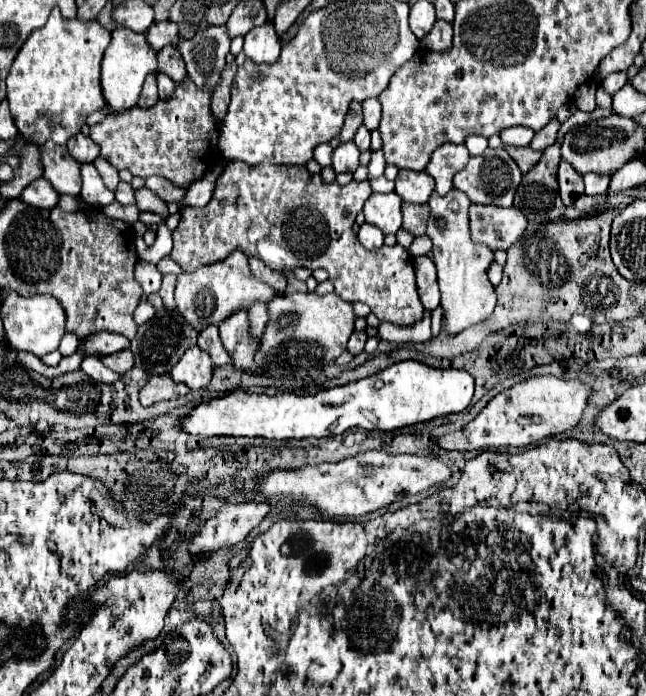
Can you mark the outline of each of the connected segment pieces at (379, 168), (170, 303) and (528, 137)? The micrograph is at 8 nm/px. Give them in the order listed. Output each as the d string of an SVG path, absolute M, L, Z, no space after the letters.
M377 150L377 152L371 152L371 162L367 166L369 170L369 182L377 176L383 176L383 170L385 170L385 160L383 160L383 152Z
M175 274L163 276L163 284L161 284L161 290L159 290L159 296L161 296L163 304L165 304L165 308L169 308L169 310L175 310L175 308L177 308L177 306L175 306L175 300L173 300L173 292L175 292L175 286L177 286L175 280L177 280Z
M513 126L513 128L505 128L501 130L501 140L505 146L515 146L515 148L523 148L529 146L529 142L533 140L533 130L523 128L523 126Z

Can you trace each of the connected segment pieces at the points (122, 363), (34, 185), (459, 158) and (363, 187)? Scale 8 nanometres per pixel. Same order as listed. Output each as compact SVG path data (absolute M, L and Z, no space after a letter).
M127 348L127 350L121 350L121 352L117 352L117 354L111 354L111 356L105 356L103 358L103 364L107 366L107 368L111 368L113 372L117 372L117 374L125 374L125 372L129 372L131 368L133 368L133 352Z
M37 178L23 190L19 200L29 206L37 206L37 208L53 208L57 206L59 196L45 178Z
M445 144L431 154L425 172L435 180L437 194L445 196L453 188L453 176L467 166L469 158L465 144Z
M229 162L223 174L215 182L213 196L207 206L181 208L179 226L173 230L171 258L181 266L183 272L193 272L205 264L225 260L231 250L239 248L247 256L261 258L277 272L293 272L295 268L323 268L329 272L329 280L335 292L347 302L363 302L381 322L395 326L411 326L423 318L423 306L417 296L417 284L413 274L413 258L399 244L381 246L379 250L365 250L355 232L355 216L363 210L365 200L373 194L369 182L349 182L347 186L325 184L319 174L309 174L305 166L249 166L245 162Z

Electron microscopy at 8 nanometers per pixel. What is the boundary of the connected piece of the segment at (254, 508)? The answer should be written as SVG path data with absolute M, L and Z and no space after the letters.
M247 502L247 504L225 504L219 508L219 514L201 528L199 534L191 540L191 554L193 558L197 556L207 556L221 546L233 546L241 540L247 538L247 534L259 526L259 522L265 518L269 512L267 504L263 502Z

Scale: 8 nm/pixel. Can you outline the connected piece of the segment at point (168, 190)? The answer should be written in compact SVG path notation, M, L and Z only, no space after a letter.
M151 176L151 178L147 180L147 186L149 186L155 194L159 194L159 198L165 200L167 204L179 204L179 202L185 198L185 192L189 190L189 186L179 188L179 186L175 186L173 182L169 182L169 180L165 180L165 178L159 178L159 176Z

